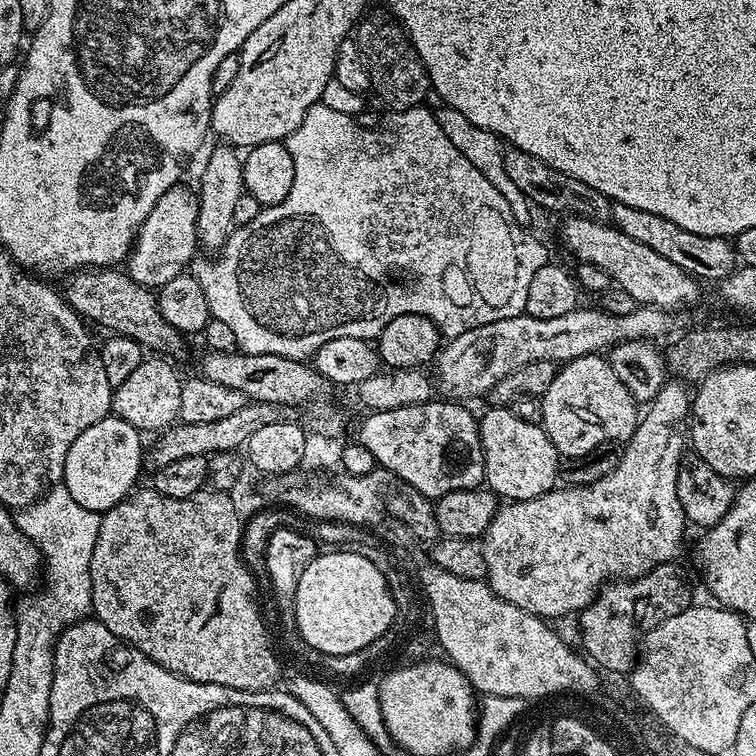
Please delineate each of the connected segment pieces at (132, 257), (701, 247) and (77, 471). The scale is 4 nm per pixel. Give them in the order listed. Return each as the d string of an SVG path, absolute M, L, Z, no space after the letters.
M177 186L166 190L162 198L146 214L146 222L140 227L140 233L136 235L136 241L132 243L132 251L128 253L126 271L128 276L143 288L159 290L170 282L170 278L178 278L185 275L188 263L192 255L198 252L198 210L200 209L200 197L185 186Z
M613 203L610 220L618 230L622 230L622 234L634 238L634 242L642 242L642 246L650 246L650 250L662 254L662 258L674 262L674 266L678 266L690 276L695 276L697 281L725 280L738 267L738 257L731 239L722 236L690 234L690 230L682 230L682 226L670 222L670 218L650 214L650 210L634 210L634 206L625 204Z
M109 414L106 418L100 419L92 426L78 434L73 445L70 446L69 453L66 454L66 462L63 464L62 486L70 492L80 506L91 512L108 512L118 502L122 501L135 489L135 482L144 468L144 445L142 446L143 435L136 427L131 426L125 419Z

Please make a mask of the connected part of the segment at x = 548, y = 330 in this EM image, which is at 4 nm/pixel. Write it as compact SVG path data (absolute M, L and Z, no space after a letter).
M641 304L630 314L610 314L605 312L603 307L584 308L578 306L570 314L562 314L558 318L534 318L527 314L515 316L514 318L502 318L502 322L486 322L486 326L474 326L466 330L466 334L458 334L451 337L441 347L435 361L434 384L441 397L453 402L472 402L475 396L487 397L489 390L506 378L506 374L511 374L514 370L522 366L530 366L530 362L542 362L543 360L555 360L557 362L567 362L574 358L583 356L595 356L607 353L609 348L622 342L631 340L659 341L659 336L668 336L675 328L685 327L683 315L667 308L655 308L653 304Z

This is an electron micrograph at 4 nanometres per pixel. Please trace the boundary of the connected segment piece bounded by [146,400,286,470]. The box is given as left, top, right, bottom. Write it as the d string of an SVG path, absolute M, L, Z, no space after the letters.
M250 400L246 406L242 406L242 410L221 418L219 422L194 422L193 424L177 422L155 437L156 448L147 449L147 467L155 470L162 466L170 466L170 462L178 462L178 458L211 457L217 452L235 452L243 449L249 438L259 429L271 426L273 422L282 422L285 418L286 409L283 404Z

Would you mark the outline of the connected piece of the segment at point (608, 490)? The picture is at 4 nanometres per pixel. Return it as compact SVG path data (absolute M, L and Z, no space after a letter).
M672 378L664 383L658 398L654 398L651 404L647 405L646 411L641 415L639 424L636 425L634 434L623 445L620 453L620 465L606 478L598 478L598 482L586 486L557 486L552 491L542 494L538 498L529 500L513 500L504 502L497 507L490 526L484 531L482 543L486 554L486 570L488 571L486 583L492 587L493 593L501 596L506 602L526 610L530 614L541 617L549 622L556 622L559 616L568 616L583 612L585 606L596 599L597 594L605 584L615 581L617 578L631 578L652 572L660 564L670 564L679 561L680 547L684 544L684 528L686 521L682 502L678 502L678 470L680 462L686 452L686 433L690 423L690 392L684 388L685 385L679 379Z

